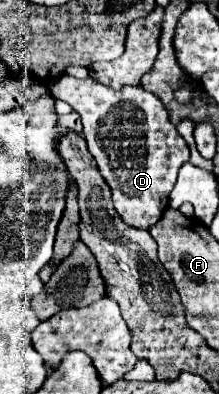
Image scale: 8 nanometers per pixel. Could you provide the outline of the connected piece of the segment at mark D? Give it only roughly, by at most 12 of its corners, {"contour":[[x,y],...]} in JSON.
{"contour":[[61,75],[129,227],[169,205],[189,147],[163,103]]}

